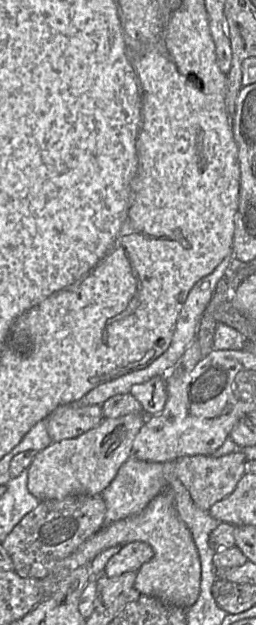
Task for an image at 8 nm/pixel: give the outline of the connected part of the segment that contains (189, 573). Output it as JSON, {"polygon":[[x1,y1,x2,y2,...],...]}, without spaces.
{"polygon":[[167,491,154,497,138,514,105,524,71,554,60,560,42,579,42,599,51,595,58,584,72,571,82,566,89,566,92,560,104,550,135,541,148,543,154,550,153,558,136,572,135,588,139,593,182,609,192,606,200,592,200,558,192,534,179,517,174,498]]}

